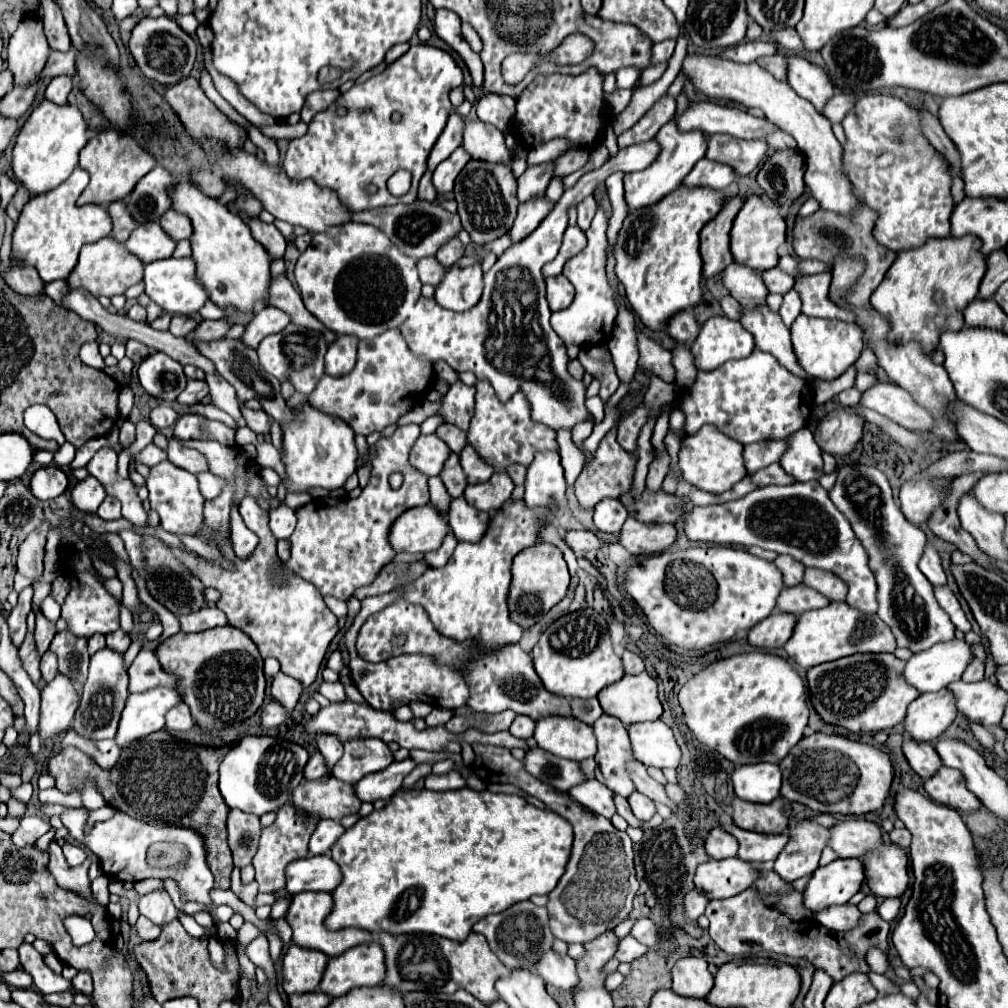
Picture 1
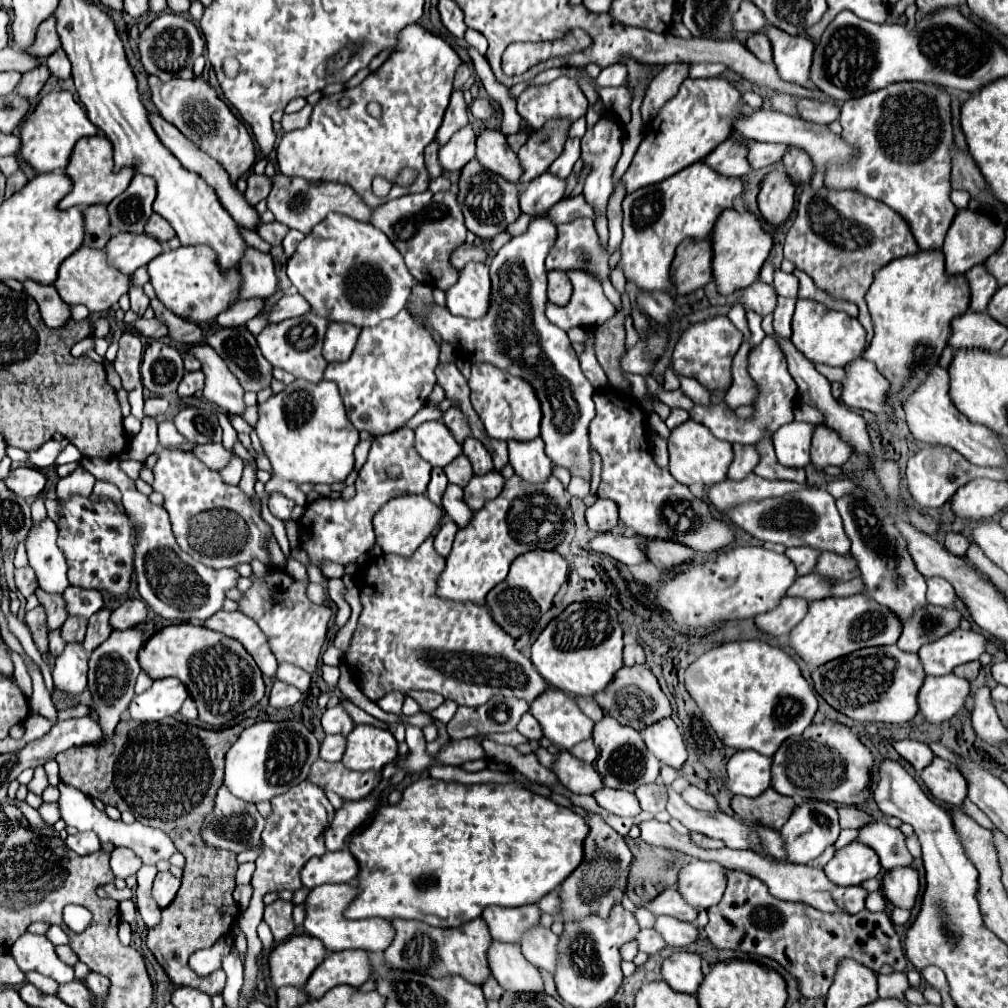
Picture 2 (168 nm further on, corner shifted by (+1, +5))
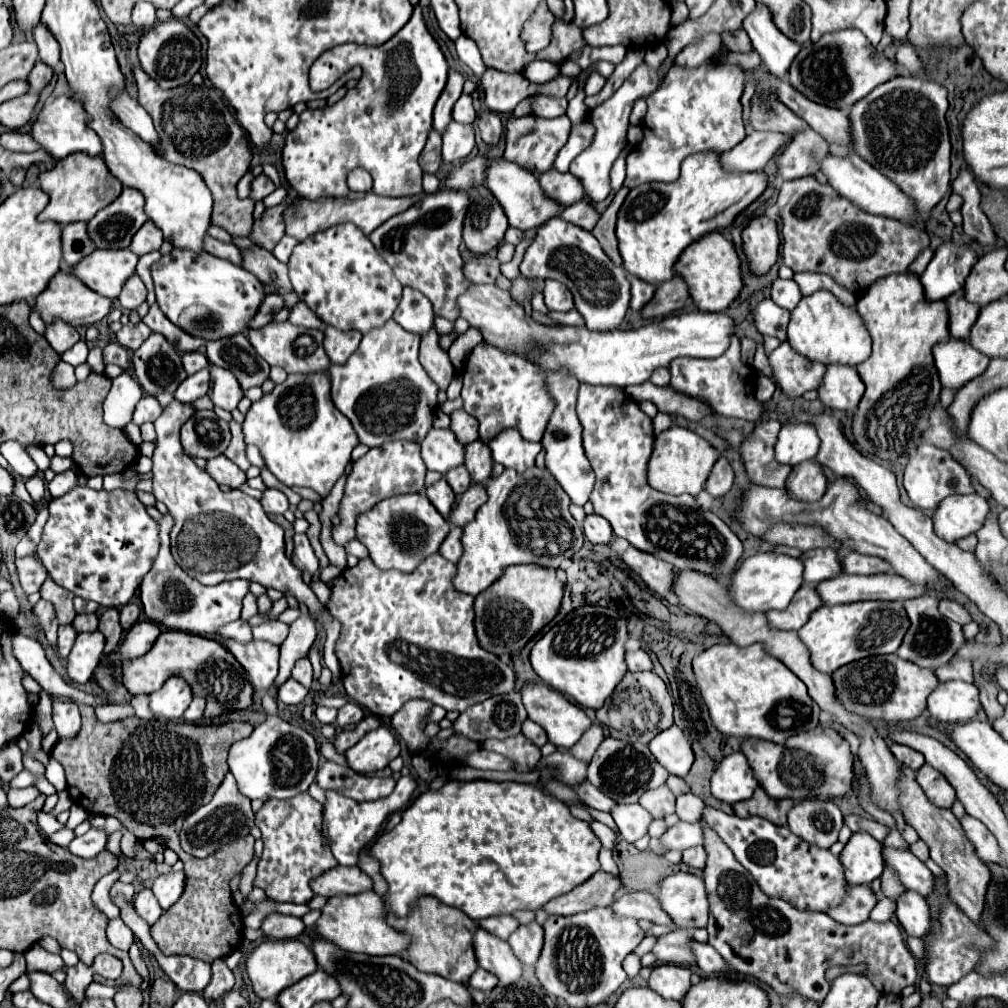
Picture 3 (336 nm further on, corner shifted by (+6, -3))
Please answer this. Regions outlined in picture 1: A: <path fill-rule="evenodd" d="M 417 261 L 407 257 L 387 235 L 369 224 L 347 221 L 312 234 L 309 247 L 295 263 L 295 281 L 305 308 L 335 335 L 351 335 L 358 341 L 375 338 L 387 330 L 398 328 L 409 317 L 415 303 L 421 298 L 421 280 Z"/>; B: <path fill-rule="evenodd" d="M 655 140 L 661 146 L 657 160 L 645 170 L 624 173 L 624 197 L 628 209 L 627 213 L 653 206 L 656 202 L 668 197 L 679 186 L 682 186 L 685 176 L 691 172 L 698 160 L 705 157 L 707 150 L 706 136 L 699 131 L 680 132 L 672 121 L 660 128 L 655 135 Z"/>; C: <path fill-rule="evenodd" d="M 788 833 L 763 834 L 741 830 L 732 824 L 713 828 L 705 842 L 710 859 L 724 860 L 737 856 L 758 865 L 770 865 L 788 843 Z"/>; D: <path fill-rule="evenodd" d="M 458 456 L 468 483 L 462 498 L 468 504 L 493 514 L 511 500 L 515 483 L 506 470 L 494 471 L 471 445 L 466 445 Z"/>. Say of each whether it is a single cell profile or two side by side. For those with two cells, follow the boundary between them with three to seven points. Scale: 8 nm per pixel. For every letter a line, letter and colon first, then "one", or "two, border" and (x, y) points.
A: one
B: one
C: two, border (723, 826), (737, 842), (737, 855)
D: two, border (494, 471), (485, 481), (468, 484)

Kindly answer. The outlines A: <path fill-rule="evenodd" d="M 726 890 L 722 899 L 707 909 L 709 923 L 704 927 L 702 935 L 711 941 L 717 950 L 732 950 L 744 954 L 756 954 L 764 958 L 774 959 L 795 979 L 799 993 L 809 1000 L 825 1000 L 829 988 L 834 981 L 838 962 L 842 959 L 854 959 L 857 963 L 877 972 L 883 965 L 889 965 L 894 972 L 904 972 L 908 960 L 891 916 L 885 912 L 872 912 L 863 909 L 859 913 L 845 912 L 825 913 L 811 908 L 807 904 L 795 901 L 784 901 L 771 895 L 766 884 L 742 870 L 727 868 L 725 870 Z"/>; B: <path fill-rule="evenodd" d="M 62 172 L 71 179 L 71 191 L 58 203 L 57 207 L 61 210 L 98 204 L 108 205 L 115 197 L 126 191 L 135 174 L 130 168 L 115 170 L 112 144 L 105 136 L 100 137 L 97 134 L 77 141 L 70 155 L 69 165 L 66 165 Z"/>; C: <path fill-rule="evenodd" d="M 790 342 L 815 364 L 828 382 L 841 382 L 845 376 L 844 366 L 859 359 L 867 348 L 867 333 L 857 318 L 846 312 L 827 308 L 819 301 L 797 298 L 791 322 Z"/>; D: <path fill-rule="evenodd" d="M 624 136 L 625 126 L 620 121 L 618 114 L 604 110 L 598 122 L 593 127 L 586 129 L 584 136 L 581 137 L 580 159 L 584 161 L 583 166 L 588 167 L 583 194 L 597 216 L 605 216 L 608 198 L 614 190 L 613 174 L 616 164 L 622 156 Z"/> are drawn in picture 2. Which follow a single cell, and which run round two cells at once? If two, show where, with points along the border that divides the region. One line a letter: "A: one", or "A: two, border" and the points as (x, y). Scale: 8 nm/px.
A: one
B: one
C: two, border (815, 364), (824, 363), (843, 368)
D: one

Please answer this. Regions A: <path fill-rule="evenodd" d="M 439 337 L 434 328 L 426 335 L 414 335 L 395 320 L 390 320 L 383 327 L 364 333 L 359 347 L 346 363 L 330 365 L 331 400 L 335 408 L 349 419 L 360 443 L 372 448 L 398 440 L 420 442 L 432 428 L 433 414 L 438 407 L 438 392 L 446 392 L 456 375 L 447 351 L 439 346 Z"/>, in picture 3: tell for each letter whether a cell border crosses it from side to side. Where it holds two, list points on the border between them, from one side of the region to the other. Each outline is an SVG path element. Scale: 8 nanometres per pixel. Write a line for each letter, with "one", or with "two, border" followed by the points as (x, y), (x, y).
A: two, border (421, 336), (418, 361), (424, 368), (427, 376), (440, 391)

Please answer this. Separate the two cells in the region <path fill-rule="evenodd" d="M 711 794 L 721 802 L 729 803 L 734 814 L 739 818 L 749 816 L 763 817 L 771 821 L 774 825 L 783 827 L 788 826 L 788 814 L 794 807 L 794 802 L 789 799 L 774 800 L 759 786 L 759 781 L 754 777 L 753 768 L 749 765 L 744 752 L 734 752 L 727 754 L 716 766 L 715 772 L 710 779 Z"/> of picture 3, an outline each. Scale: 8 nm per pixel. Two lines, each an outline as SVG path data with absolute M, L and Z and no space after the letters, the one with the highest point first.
M741 750L727 754L710 779L711 794L731 806L738 801L749 800L758 787L759 781Z
M760 786L749 800L738 801L732 806L734 814L739 818L763 817L780 827L788 826L788 814L793 807L793 801L774 800Z

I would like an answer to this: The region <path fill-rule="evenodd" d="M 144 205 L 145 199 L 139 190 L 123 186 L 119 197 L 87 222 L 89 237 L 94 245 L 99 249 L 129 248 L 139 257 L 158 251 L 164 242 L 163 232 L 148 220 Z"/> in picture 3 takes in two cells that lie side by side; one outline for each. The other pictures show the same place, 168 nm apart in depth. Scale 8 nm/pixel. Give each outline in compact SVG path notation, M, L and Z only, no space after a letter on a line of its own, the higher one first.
M123 186L119 197L87 222L94 245L99 249L129 248L137 231L148 221L144 205L139 190Z
M148 220L145 221L141 229L133 237L129 244L129 249L133 253L138 254L139 257L142 257L145 254L158 251L161 245L163 245L163 242L163 232L152 221Z

